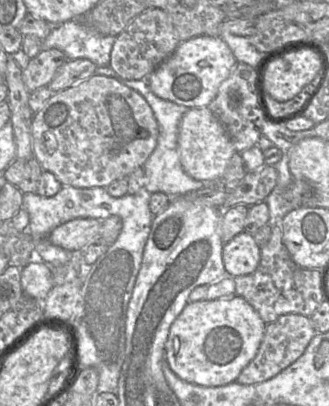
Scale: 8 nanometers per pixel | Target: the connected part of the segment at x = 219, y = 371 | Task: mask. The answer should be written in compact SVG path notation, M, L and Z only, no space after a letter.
M241 296L188 302L172 323L165 343L165 361L182 380L208 387L235 382L255 357L266 323Z

